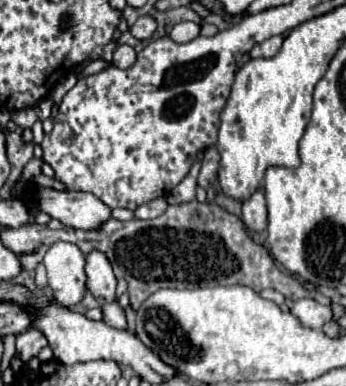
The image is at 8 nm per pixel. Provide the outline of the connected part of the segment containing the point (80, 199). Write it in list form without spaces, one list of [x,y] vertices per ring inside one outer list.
[[[39,188],[35,206],[71,228],[99,228],[103,220],[111,218],[111,210],[89,192]]]

